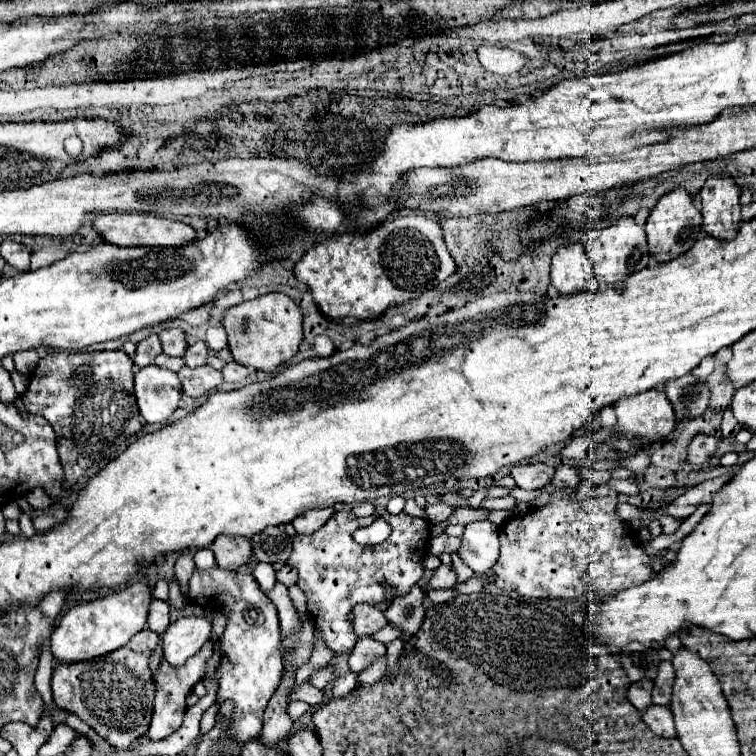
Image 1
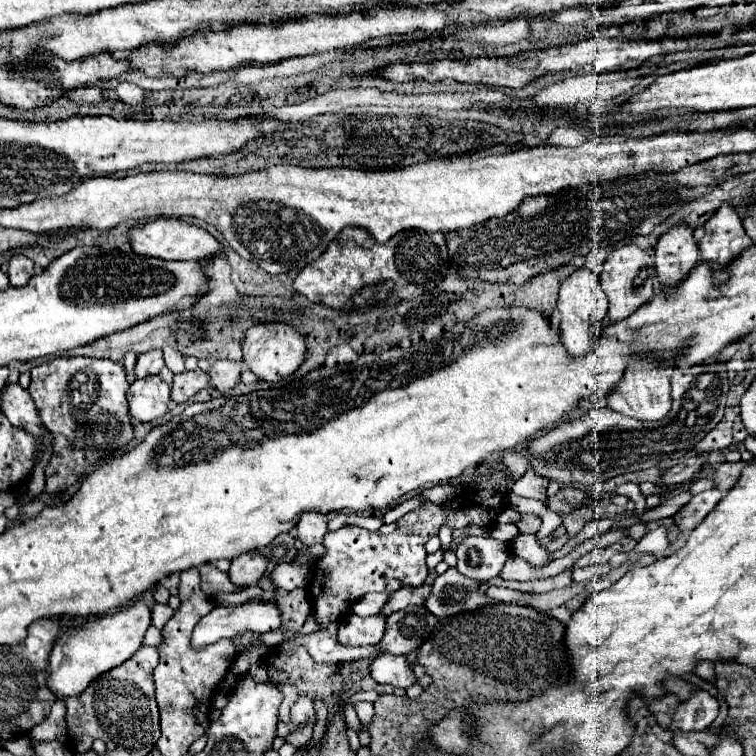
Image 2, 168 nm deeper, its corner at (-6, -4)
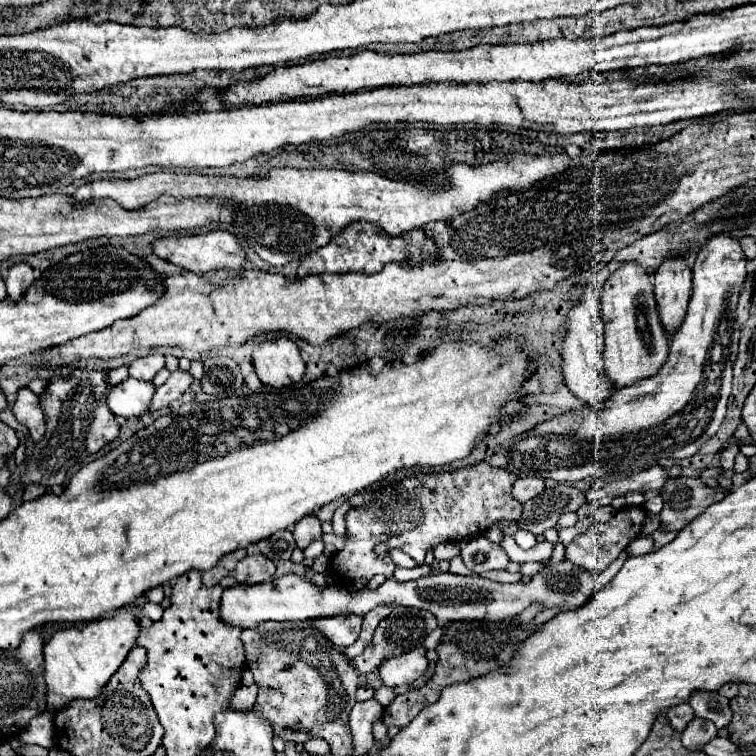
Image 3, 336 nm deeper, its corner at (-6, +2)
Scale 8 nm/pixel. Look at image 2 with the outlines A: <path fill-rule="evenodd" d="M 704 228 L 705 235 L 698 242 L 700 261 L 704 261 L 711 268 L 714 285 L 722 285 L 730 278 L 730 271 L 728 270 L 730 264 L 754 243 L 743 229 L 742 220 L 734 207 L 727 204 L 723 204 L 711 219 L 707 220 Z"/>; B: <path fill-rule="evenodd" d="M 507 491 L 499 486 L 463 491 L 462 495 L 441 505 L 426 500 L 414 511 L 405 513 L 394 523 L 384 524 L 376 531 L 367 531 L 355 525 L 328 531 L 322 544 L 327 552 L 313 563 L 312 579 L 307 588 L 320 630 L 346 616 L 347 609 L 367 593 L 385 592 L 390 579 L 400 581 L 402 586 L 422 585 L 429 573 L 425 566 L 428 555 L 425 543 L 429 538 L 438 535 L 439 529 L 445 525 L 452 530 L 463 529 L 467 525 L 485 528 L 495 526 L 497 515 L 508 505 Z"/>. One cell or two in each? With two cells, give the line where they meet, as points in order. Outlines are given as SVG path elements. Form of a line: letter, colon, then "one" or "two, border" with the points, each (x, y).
A: one
B: one

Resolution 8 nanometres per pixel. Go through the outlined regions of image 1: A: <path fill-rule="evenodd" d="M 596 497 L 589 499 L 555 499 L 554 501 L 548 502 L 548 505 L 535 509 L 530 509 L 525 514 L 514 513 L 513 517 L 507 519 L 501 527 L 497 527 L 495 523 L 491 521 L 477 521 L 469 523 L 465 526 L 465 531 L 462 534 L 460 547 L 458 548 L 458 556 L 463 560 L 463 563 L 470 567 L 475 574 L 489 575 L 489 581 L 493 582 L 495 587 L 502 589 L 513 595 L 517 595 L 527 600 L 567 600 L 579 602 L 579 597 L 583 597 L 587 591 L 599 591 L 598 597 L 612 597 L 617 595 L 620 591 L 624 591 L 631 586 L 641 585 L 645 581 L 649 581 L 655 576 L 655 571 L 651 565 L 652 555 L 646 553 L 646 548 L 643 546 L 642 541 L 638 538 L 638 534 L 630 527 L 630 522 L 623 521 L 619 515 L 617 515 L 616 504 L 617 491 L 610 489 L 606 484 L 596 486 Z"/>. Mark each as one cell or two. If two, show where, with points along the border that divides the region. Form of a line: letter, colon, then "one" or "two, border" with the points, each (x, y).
A: two, border (499, 527), (497, 536), (499, 555), (492, 565), (489, 575)

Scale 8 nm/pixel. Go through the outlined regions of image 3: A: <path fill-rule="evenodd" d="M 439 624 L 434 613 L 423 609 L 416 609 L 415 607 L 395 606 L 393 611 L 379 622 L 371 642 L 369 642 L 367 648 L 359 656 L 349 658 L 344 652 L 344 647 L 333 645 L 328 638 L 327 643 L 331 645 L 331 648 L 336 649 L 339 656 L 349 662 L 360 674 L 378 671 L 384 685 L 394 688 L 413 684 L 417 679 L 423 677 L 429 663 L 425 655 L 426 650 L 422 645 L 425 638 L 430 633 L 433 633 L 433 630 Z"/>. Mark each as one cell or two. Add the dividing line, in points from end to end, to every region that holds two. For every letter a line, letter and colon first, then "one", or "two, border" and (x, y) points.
A: two, border (421, 646), (388, 656), (380, 663), (378, 670)

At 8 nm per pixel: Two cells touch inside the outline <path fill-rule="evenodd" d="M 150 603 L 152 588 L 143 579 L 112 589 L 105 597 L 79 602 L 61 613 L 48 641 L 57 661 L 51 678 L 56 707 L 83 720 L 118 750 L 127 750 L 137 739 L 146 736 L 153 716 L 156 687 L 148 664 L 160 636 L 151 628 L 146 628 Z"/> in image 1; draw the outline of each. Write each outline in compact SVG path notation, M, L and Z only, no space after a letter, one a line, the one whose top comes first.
M143 579L112 589L112 592L105 597L77 603L76 606L61 613L51 633L48 642L54 659L78 663L120 649L136 633L146 628L150 603L152 603L152 588Z
M145 628L129 639L125 646L106 655L78 663L57 661L51 678L52 698L56 707L83 720L105 739L105 742L110 743L110 746L127 750L137 739L146 736L151 724L156 687L148 664L159 640L160 636L156 631Z

